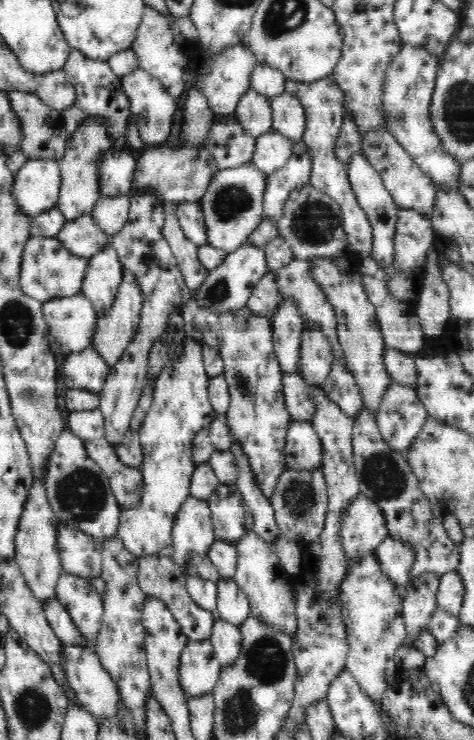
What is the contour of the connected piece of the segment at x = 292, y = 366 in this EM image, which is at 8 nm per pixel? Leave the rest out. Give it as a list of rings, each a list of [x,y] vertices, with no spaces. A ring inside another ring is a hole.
[[[281,298],[271,321],[273,347],[281,371],[286,375],[300,374],[304,320],[298,312],[295,300]]]

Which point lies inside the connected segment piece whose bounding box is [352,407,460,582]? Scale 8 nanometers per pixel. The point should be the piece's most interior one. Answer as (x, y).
(384, 475)

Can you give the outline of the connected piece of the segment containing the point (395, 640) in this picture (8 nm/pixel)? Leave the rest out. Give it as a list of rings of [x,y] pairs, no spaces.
[[[375,555],[363,559],[347,578],[341,581],[339,587],[342,589],[342,619],[347,624],[347,642],[351,648],[346,669],[374,704],[381,706],[384,691],[396,682],[400,670],[396,666],[394,655],[407,637],[402,618],[402,599],[406,589],[392,584],[381,573]]]

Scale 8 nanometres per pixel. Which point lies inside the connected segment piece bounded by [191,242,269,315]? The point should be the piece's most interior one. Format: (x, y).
(227, 288)

